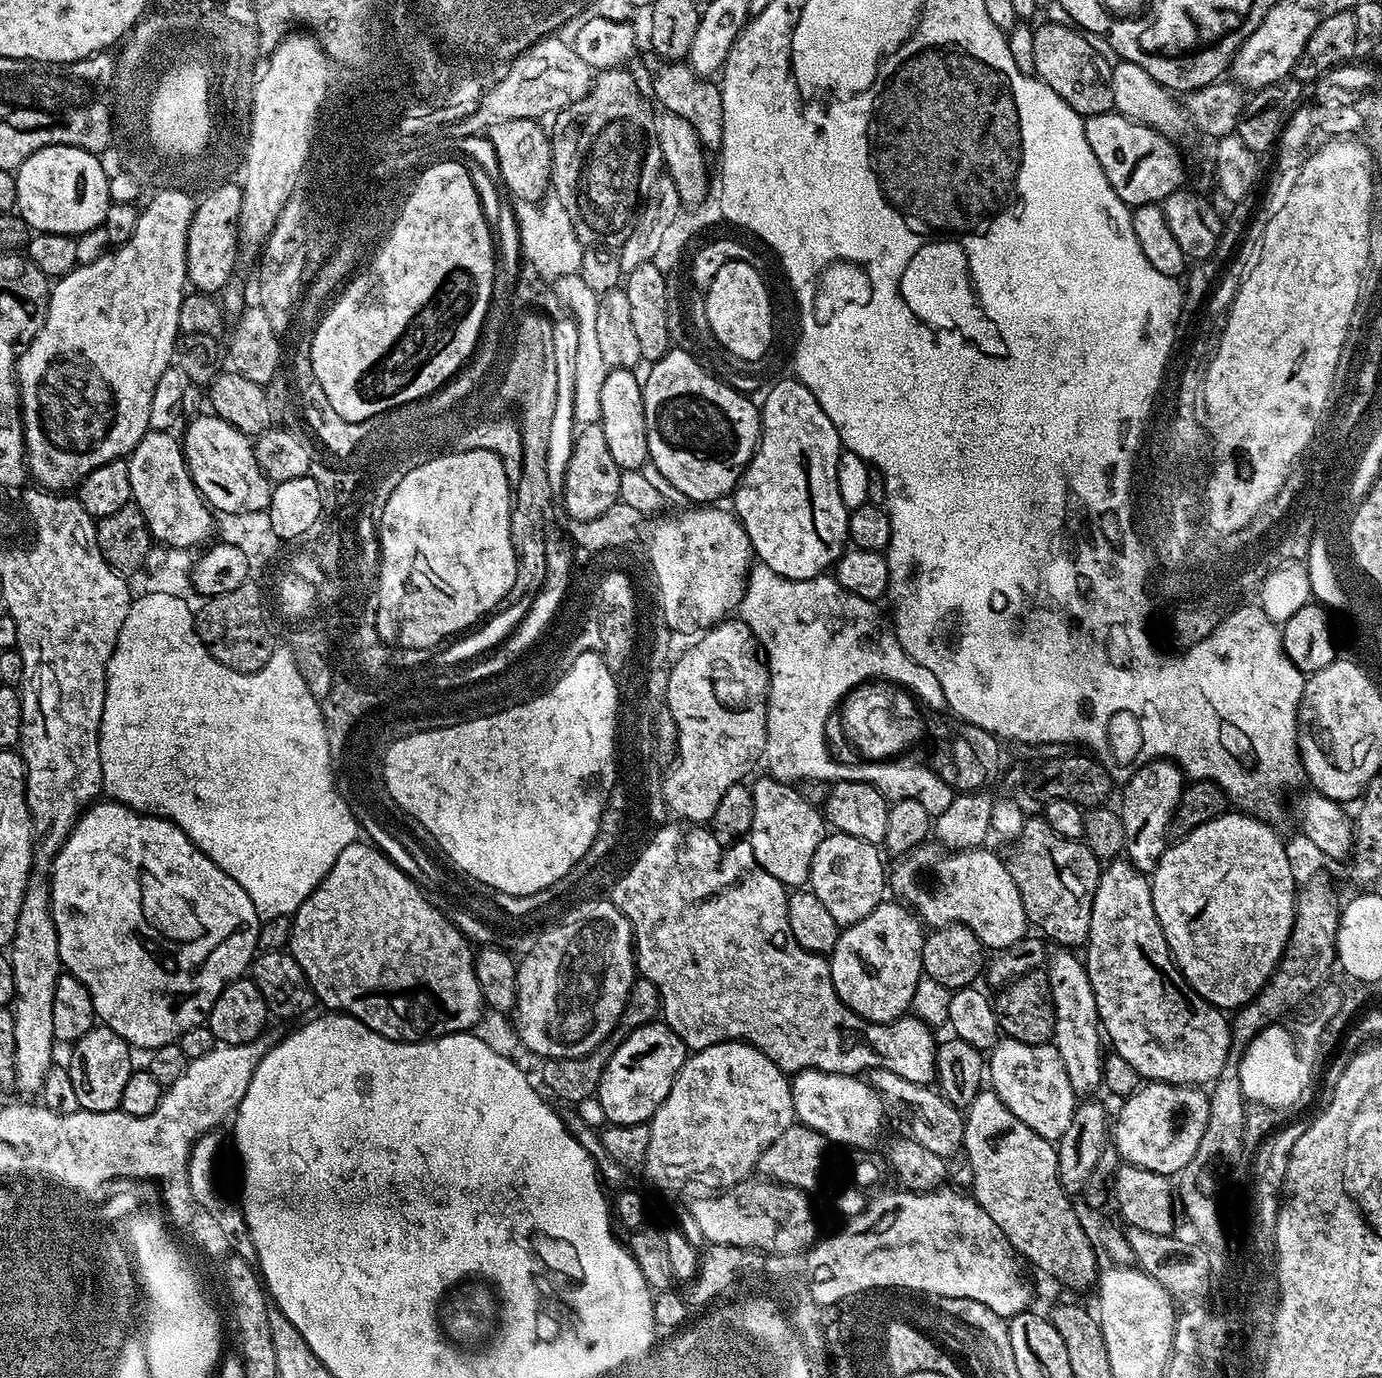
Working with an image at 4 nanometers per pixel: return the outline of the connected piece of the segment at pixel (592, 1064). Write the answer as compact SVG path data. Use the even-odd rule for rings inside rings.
M637 978L630 986L630 994L626 998L626 1006L622 1010L622 1014L618 1018L612 1033L602 1042L598 1042L598 1046L594 1046L594 1050L590 1050L584 1056L575 1056L565 1060L545 1059L543 1061L544 1069L540 1072L541 1078L544 1079L545 1085L543 1084L543 1087L545 1089L548 1087L558 1099L565 1100L568 1106L576 1106L583 1099L595 1097L600 1091L602 1074L606 1070L614 1050L618 1050L618 1046L622 1046L622 1042L626 1042L626 1038L634 1030L653 1023L661 1015L661 1012L658 986L654 986L654 982L649 980Z

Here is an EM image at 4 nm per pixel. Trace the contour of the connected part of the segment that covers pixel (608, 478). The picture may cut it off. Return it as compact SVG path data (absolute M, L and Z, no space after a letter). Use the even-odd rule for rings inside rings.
M599 423L585 424L575 433L573 438L573 450L570 453L570 460L566 465L565 476L563 479L563 514L569 516L569 521L589 520L598 518L598 514L606 514L610 506L618 503L620 498L620 473L621 469L618 462L614 462L614 457L610 455L610 449L606 443L606 434Z

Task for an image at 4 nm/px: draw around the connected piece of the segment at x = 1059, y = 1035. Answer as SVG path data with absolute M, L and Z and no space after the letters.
M1065 948L1055 949L1048 958L1046 971L1050 982L1052 1005L1055 1007L1055 1030L1052 1044L1058 1050L1070 1086L1078 1096L1090 1096L1103 1083L1103 1057L1100 1052L1102 1025L1090 984L1087 965Z

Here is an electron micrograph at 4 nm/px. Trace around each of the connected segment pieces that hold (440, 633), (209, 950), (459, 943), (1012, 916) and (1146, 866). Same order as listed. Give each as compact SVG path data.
M472 449L435 456L425 464L410 470L402 478L402 482L395 487L394 492L386 501L385 509L382 510L379 527L380 567L379 588L377 589L377 634L384 644L388 646L397 644L400 650L432 650L430 648L435 644L438 644L437 646L443 645L449 638L471 629L477 621L487 617L503 601L510 586L516 581L516 547L512 544L512 535L510 534L514 488L510 480L508 484L508 476L510 476L509 469L504 467L502 458L498 454L486 449Z
M96 802L76 821L72 833L64 839L60 853L52 862L50 887L52 890L52 917L58 930L58 950L60 963L71 975L76 976L86 986L90 998L94 1002L94 1010L99 1023L103 1027L114 1030L133 1049L151 1050L158 1046L166 1046L179 1041L186 1030L194 1030L194 1026L205 1023L222 990L233 980L241 979L249 971L250 965L257 955L258 934L262 923L260 915L254 910L254 902L250 902L250 894L215 864L209 856L172 820L162 816L149 816L146 812L135 812L124 804Z
M357 842L346 846L346 850L342 850L342 854L338 854L338 862L334 862L334 866L326 874L326 878L322 878L319 886L310 893L306 902L302 902L302 906L298 906L298 910L291 917L290 951L292 957L298 962L298 966L302 966L312 991L316 994L317 1001L328 1007L325 1009L352 1016L355 1020L364 1023L370 1030L401 1042L449 1036L451 1032L467 1032L477 1027L475 1024L480 1020L480 1011L485 1011L486 1005L476 977L473 945L467 936L451 923L447 915L443 911L439 912L424 896L427 896L425 889L421 888L407 872L403 872L393 860L388 859L379 848L371 843Z
M925 842L908 852L899 853L890 864L886 880L893 897L899 898L911 908L929 929L946 927L948 924L965 924L979 938L983 947L1001 950L1014 946L1030 932L1028 915L1020 901L1018 886L1012 883L1007 863L999 860L988 846L949 850L939 842Z
M1151 760L1149 764L1141 764L1133 776L1123 781L1124 793L1121 794L1120 806L1118 805L1118 813L1125 830L1123 855L1140 872L1151 874L1158 866L1164 851L1168 849L1170 818L1185 783L1184 773L1172 760Z

